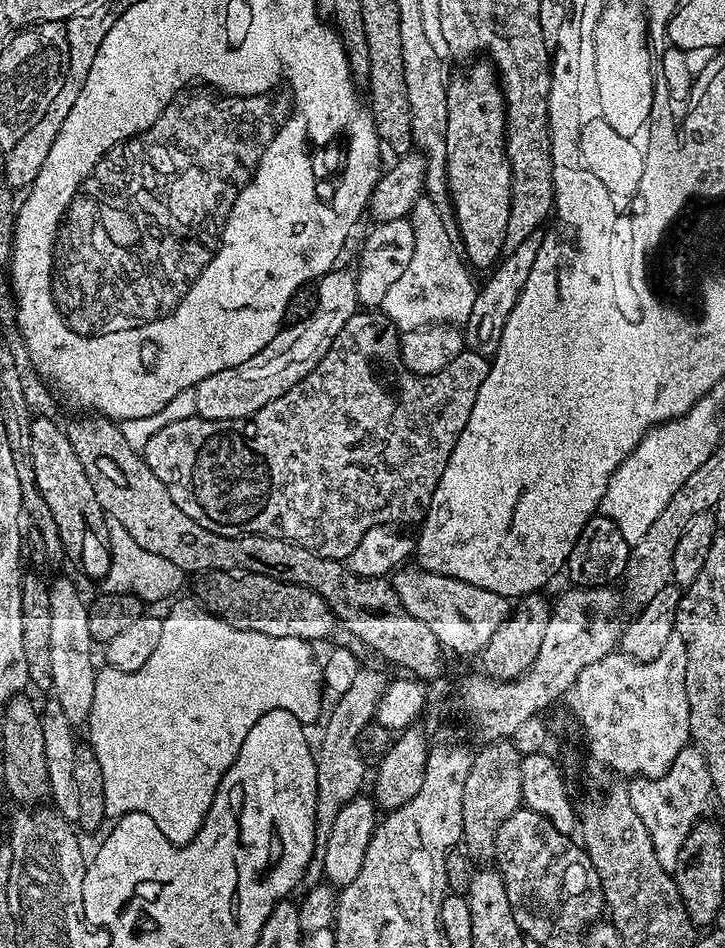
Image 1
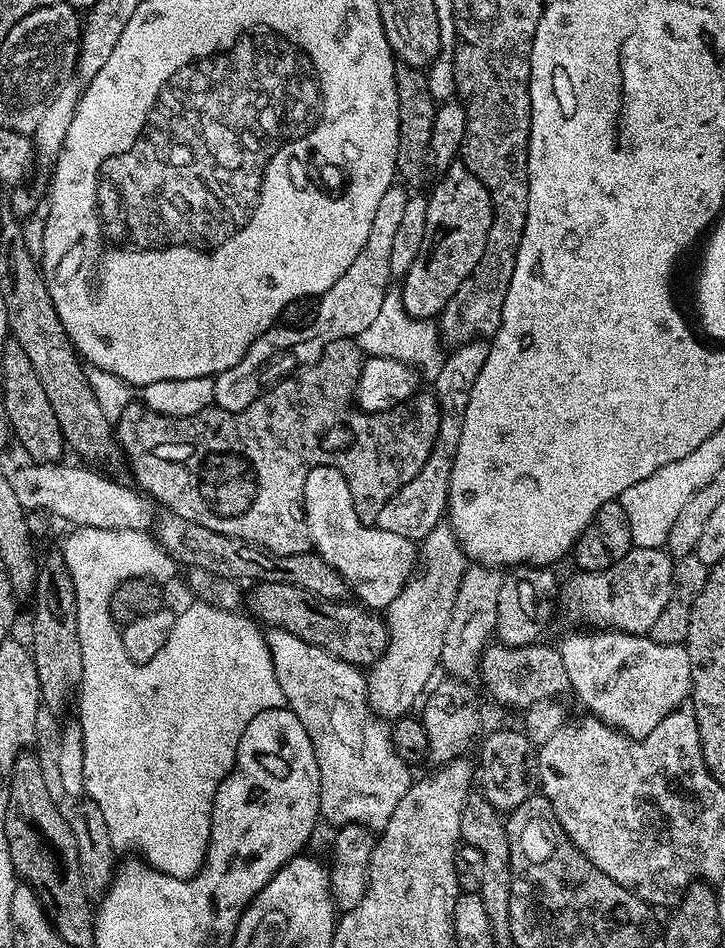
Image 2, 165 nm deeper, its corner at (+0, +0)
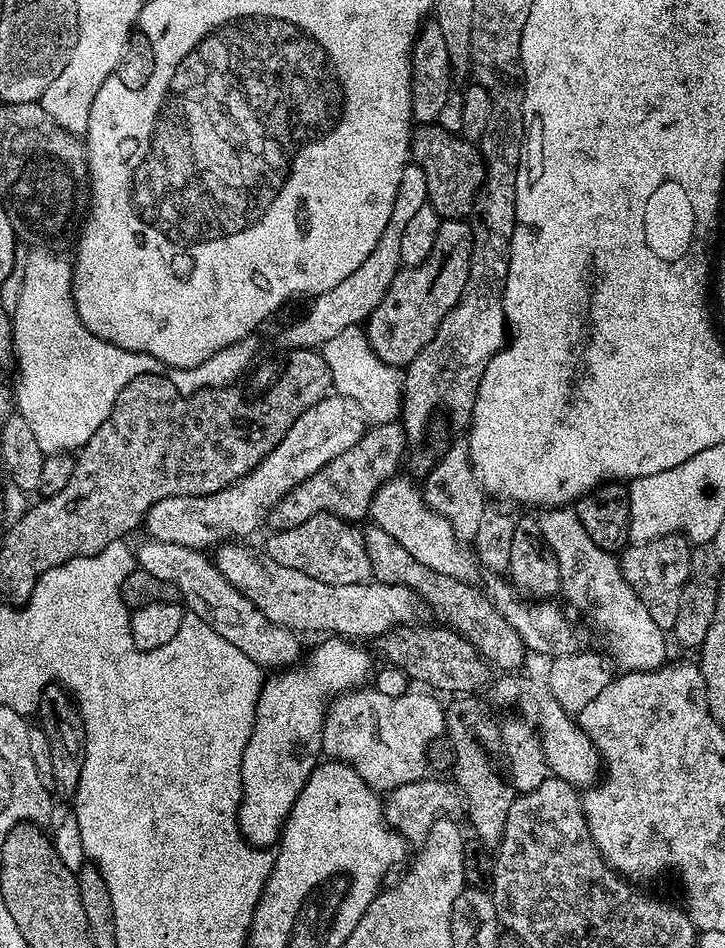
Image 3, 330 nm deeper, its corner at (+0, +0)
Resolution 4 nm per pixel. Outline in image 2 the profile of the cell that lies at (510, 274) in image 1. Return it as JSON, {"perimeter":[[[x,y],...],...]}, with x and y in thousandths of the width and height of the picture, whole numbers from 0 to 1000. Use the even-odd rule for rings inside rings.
{"perimeter":[[[668,357],[647,359],[641,363],[630,364],[623,369],[625,372],[621,371],[614,377],[612,384],[596,405],[607,430],[604,462],[600,463],[599,473],[577,500],[566,508],[557,509],[543,525],[538,525],[532,533],[527,534],[517,552],[521,557],[554,563],[563,570],[578,572],[611,550],[617,541],[621,500],[625,498],[632,466],[636,465],[643,427],[659,393],[665,391],[665,386],[670,386],[673,365],[674,360]]]}

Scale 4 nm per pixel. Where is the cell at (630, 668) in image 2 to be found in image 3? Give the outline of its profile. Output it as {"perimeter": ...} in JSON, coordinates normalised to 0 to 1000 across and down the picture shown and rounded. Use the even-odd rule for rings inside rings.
{"perimeter":[[[788,535],[749,537],[739,544],[739,550],[748,559],[748,568],[753,568],[759,580],[764,580],[764,589],[770,589],[771,628],[779,629],[792,640],[801,641],[811,649],[812,656],[825,666],[833,667],[834,673],[839,674],[837,687],[848,704],[861,709],[899,709],[912,704],[923,695],[917,664],[910,662],[902,652],[897,652],[897,643],[886,639],[886,631],[872,621],[869,614],[863,614],[854,590],[846,583],[830,580],[830,576],[823,576],[814,569],[814,563],[808,563],[808,555],[803,555],[797,542]]]}

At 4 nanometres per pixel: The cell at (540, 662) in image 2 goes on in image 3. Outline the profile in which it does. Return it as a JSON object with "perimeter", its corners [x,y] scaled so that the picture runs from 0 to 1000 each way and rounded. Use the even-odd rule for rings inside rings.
{"perimeter":[[[517,555],[501,558],[502,579],[513,594],[512,611],[520,616],[542,616],[560,618],[571,622],[581,631],[583,640],[603,650],[611,661],[622,662],[637,673],[643,673],[659,686],[659,690],[673,697],[674,701],[690,704],[690,707],[712,707],[726,693],[726,685],[720,673],[687,648],[687,643],[668,630],[666,623],[657,616],[644,616],[632,610],[621,610],[615,605],[604,605],[604,601],[593,601],[593,597],[582,597],[577,589],[570,589],[532,559]]]}

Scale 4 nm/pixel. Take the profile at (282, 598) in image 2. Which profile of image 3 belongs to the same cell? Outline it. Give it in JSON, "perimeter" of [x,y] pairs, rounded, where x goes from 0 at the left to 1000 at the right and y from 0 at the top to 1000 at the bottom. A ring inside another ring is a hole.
{"perimeter":[[[559,660],[554,662],[541,662],[531,671],[523,672],[524,688],[546,705],[553,705],[568,717],[575,717],[575,723],[594,728],[597,731],[623,730],[618,732],[662,732],[668,725],[674,725],[673,708],[676,701],[666,692],[659,690],[659,686],[643,673],[637,673],[622,662],[600,660],[601,662],[579,662],[581,660]]]}

